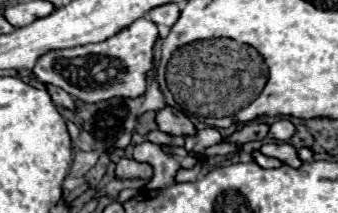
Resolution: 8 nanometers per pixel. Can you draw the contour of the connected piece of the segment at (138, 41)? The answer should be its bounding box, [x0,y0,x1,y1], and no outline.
[33,17,157,103]

